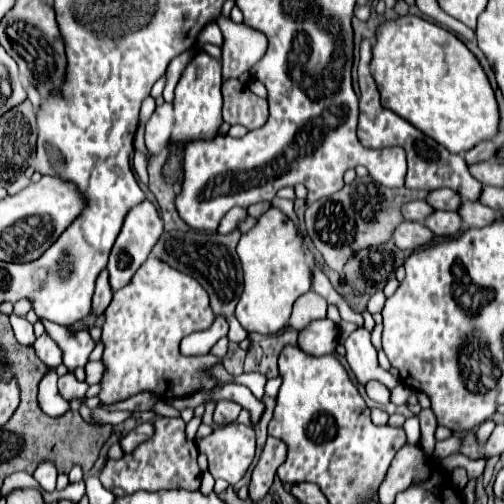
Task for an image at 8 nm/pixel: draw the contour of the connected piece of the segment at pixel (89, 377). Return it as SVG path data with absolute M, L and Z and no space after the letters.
M100 359L100 361L94 361L94 363L88 363L88 365L86 365L85 381L89 385L99 383L103 376L104 369L104 363L102 363L102 359Z

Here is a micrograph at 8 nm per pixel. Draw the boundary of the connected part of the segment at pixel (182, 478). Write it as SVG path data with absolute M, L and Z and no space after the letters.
M158 417L154 421L156 433L152 439L144 441L132 453L124 455L122 459L108 459L106 467L100 473L102 485L114 493L114 497L126 497L136 493L138 489L144 491L160 491L160 489L185 489L195 491L200 488L200 469L198 469L198 449L194 441L188 441L184 435L186 423L178 419Z

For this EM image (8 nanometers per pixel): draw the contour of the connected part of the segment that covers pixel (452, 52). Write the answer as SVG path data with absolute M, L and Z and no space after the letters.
M406 15L378 27L372 73L382 95L382 105L410 121L436 143L444 145L450 153L466 153L480 141L490 141L498 135L500 111L488 75L484 73L474 53L452 31L436 23L430 23L416 15Z

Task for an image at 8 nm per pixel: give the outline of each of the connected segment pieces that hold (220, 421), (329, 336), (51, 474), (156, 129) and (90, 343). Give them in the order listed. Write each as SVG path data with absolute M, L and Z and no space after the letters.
M218 401L216 403L216 411L214 411L214 423L216 425L228 425L234 423L238 413L240 413L240 405L234 401Z
M320 319L320 321L312 321L306 329L300 331L298 345L306 353L320 357L336 351L338 335L340 335L338 325L332 319Z
M42 463L36 471L34 471L34 479L46 489L46 491L54 491L56 489L56 467L52 463Z
M162 103L160 107L156 107L156 111L152 113L150 121L146 123L146 149L150 153L150 157L156 157L158 153L162 153L170 141L170 133L172 133L172 105L170 103Z
M44 321L42 325L46 329L46 333L60 345L62 353L64 353L64 365L68 367L70 373L74 373L74 369L84 367L88 363L88 357L92 353L92 349L96 347L96 341L90 337L88 331L80 331L76 335L68 333L68 327L56 325L52 321Z

